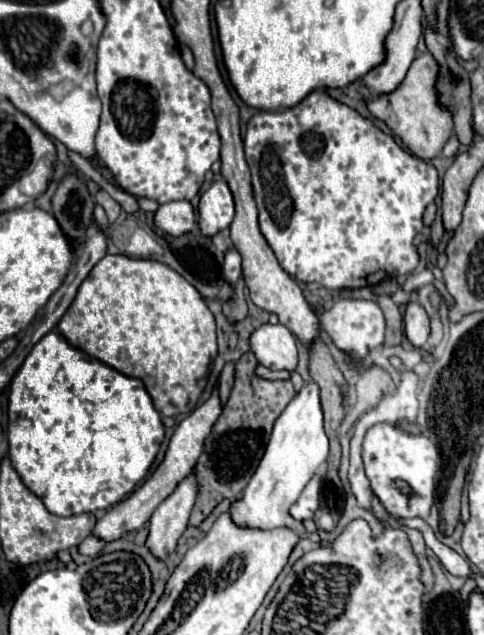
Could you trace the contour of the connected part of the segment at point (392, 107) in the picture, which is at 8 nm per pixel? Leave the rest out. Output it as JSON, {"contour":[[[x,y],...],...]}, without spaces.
{"contour":[[[424,52],[422,56],[414,58],[406,78],[394,92],[380,94],[374,100],[366,102],[368,110],[376,118],[384,120],[386,126],[404,142],[404,146],[422,160],[430,160],[438,156],[448,136],[452,134],[452,116],[446,108],[440,108],[436,100],[436,92],[434,92],[436,72],[438,72],[436,60],[430,56],[430,52]]]}

